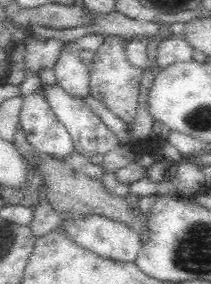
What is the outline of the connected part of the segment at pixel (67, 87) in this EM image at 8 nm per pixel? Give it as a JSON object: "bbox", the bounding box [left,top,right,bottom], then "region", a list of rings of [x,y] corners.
{"bbox":[54,49,90,100],"region":[[[65,49],[54,71],[57,76],[56,85],[66,95],[79,100],[89,99],[90,72],[75,52],[69,53]]]}

